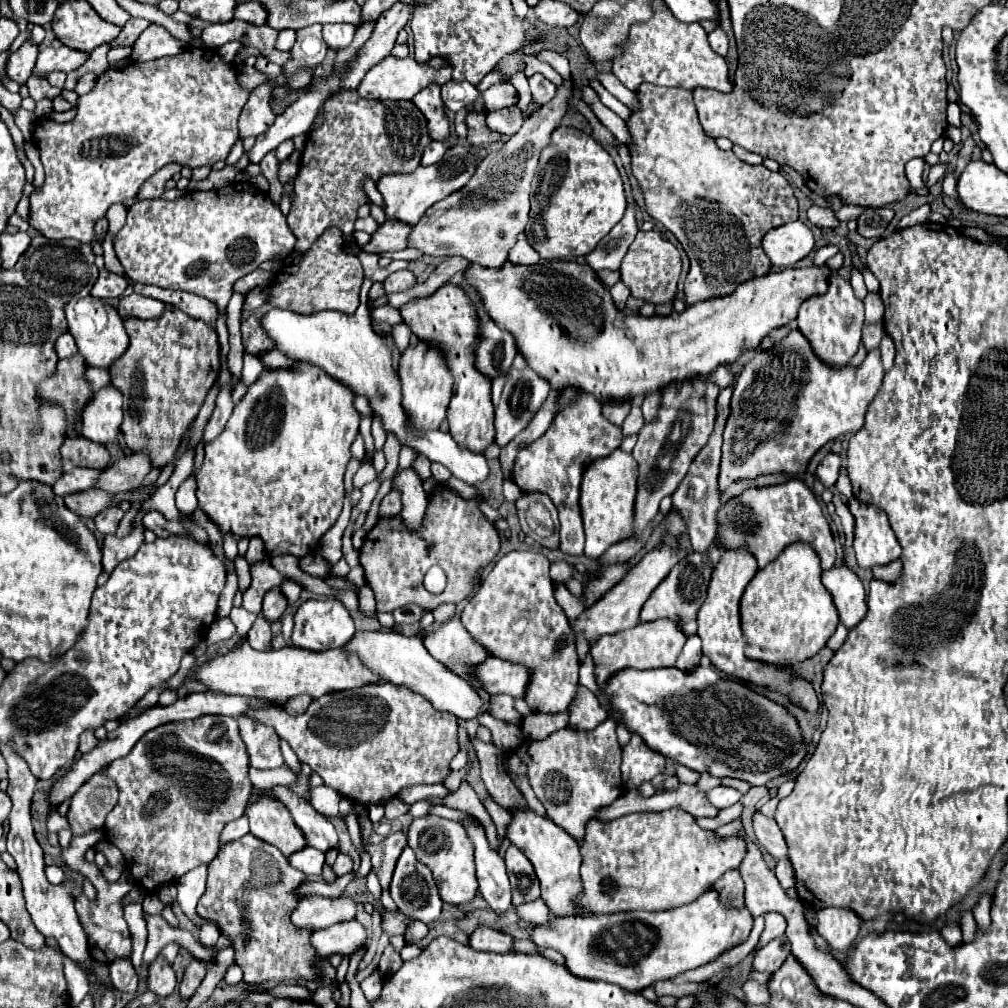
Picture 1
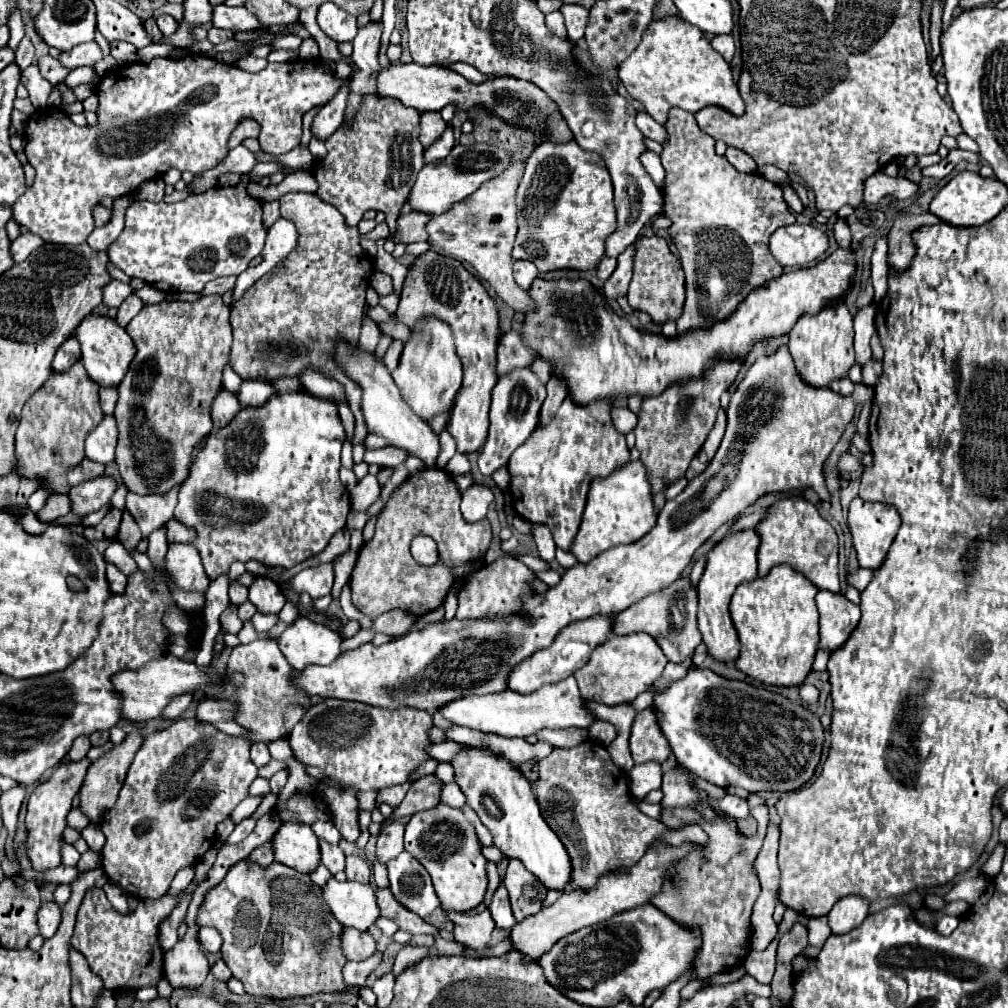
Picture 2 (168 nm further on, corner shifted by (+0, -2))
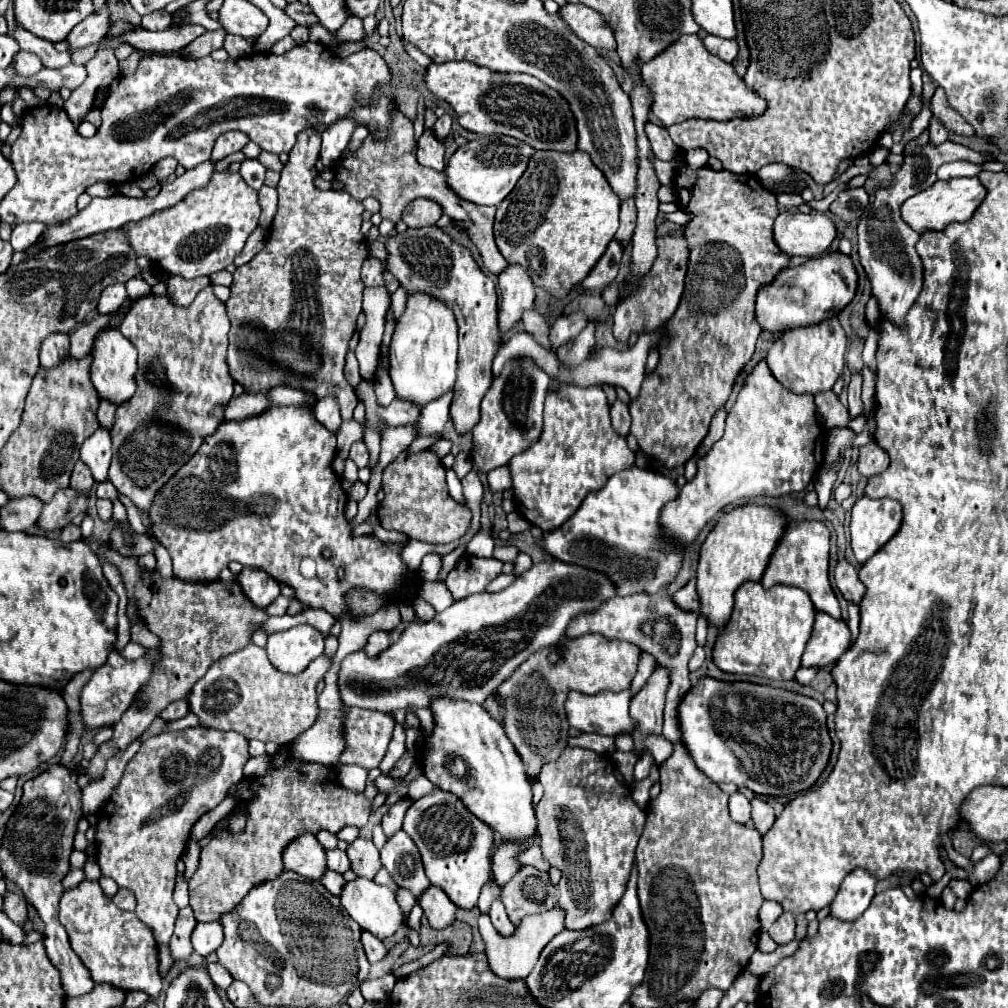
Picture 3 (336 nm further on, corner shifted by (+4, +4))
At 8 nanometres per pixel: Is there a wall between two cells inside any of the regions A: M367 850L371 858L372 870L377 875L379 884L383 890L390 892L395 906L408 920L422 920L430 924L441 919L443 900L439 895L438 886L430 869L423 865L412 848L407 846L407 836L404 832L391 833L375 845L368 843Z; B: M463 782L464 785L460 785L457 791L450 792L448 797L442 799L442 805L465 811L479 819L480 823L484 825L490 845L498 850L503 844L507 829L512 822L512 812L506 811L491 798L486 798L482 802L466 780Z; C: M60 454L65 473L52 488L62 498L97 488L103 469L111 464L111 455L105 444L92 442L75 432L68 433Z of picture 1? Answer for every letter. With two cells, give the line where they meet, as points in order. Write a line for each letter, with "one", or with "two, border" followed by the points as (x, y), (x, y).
A: two, border (407, 846), (399, 854), (395, 862), (388, 890)
B: two, border (483, 802), (483, 807), (495, 827), (498, 847)
C: two, border (102, 470), (93, 467), (77, 467), (65, 472)

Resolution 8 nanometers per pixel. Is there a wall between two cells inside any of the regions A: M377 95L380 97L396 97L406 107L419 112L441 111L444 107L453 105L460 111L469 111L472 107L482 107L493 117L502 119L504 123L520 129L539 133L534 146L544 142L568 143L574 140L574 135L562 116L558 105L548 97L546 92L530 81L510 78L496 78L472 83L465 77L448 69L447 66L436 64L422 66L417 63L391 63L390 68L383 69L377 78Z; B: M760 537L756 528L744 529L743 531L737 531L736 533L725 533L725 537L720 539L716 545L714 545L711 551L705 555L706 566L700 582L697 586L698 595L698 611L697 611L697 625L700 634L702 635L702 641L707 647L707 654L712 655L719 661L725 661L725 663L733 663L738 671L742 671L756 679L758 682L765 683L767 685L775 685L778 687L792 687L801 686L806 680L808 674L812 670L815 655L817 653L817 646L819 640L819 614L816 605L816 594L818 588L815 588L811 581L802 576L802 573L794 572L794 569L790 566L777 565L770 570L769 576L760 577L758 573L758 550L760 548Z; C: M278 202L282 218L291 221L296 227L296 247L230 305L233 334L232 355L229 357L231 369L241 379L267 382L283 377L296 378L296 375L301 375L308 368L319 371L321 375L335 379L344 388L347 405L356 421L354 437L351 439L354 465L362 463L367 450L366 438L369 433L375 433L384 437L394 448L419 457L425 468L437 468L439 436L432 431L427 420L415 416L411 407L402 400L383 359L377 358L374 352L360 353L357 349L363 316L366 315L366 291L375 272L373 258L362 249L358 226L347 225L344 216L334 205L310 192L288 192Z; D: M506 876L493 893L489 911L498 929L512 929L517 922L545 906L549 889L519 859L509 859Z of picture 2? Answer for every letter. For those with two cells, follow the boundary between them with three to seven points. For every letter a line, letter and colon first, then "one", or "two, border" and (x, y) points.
A: one
B: two, border (758, 575), (743, 581), (729, 600), (728, 610), (740, 645), (732, 662)
C: two, border (356, 347), (340, 339), (336, 343), (335, 360), (361, 391), (361, 412), (369, 432)
D: two, border (502, 882), (506, 889), (506, 896), (513, 917), (517, 921)

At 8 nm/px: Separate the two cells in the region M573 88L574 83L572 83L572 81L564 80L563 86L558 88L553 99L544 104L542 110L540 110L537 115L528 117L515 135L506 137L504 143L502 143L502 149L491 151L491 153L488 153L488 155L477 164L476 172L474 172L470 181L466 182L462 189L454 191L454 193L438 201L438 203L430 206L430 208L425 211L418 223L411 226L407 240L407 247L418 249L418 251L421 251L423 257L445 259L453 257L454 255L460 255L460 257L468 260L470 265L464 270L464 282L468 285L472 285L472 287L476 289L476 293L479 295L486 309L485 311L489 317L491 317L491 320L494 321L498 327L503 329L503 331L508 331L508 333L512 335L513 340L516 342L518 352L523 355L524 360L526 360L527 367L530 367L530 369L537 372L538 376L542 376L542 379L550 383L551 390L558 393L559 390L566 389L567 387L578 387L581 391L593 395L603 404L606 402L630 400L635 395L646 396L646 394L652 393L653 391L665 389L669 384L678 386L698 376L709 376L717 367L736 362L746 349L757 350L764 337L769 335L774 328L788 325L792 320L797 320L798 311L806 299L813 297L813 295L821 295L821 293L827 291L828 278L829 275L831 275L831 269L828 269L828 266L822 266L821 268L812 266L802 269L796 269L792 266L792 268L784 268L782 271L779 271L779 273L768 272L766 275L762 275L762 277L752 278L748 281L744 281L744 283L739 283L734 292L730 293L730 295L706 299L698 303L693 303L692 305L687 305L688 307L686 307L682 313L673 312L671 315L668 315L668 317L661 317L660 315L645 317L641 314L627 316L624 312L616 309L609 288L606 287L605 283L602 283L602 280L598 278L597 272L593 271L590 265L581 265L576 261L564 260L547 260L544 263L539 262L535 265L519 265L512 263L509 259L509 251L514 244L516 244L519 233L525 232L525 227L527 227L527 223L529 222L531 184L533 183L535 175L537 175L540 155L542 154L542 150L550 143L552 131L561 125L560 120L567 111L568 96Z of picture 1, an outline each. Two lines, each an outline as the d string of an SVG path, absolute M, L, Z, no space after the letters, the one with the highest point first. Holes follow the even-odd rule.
M564 80L553 99L537 115L528 117L515 135L506 137L502 149L491 151L477 164L476 172L462 189L430 206L418 223L411 226L407 247L418 249L427 258L460 255L470 264L502 267L517 236L525 232L529 222L531 184L537 175L540 155L550 143L552 131L561 125L573 88L572 81Z
M508 258L504 262L502 267L490 268L481 267L475 263L471 263L464 270L464 282L468 285L472 285L476 289L476 293L479 295L486 313L491 317L491 320L498 325L503 331L508 331L512 335L513 340L516 342L518 352L523 355L526 360L527 367L530 367L533 371L537 372L538 376L542 376L547 383L550 383L551 390L559 392L561 389L567 387L578 387L581 391L593 395L599 402L622 402L630 400L635 395L643 395L652 393L659 389L665 389L669 384L680 385L681 383L689 380L693 380L698 376L709 376L717 367L725 366L727 364L734 363L742 355L746 349L757 350L761 341L769 335L774 328L778 328L792 320L797 320L798 311L802 306L802 303L813 297L813 295L821 295L825 293L828 287L828 278L831 275L831 269L828 266L820 267L808 267L802 269L784 268L782 271L768 272L762 277L752 278L744 283L739 283L736 286L733 293L730 295L724 295L723 297L715 297L687 305L686 309L682 313L673 312L671 315L663 316L654 315L652 317L645 317L644 315L627 316L624 312L616 309L610 295L610 290L606 287L605 283L598 278L597 272L593 271L590 265L581 265L576 261L564 261L564 260L547 260L544 263L536 263L535 265L519 265L514 264Z

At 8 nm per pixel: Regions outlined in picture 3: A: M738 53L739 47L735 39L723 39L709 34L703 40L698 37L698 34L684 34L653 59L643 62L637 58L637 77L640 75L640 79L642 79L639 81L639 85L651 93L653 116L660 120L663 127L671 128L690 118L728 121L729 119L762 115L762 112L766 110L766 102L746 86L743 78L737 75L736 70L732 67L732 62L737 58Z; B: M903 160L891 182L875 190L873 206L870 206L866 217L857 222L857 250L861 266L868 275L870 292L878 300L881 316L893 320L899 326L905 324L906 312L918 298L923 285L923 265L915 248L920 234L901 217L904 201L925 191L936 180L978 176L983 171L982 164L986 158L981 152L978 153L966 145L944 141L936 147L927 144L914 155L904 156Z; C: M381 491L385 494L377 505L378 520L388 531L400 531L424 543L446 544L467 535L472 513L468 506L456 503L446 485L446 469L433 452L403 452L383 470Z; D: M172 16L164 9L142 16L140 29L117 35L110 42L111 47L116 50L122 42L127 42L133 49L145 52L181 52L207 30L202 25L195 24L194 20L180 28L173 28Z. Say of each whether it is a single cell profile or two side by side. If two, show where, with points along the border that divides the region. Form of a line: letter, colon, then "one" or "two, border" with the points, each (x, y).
A: two, border (703, 40), (703, 45), (708, 50), (731, 64)
B: two, border (981, 164), (968, 160), (945, 162), (936, 172), (937, 179)
C: one
D: two, border (171, 26), (153, 31), (140, 28)

